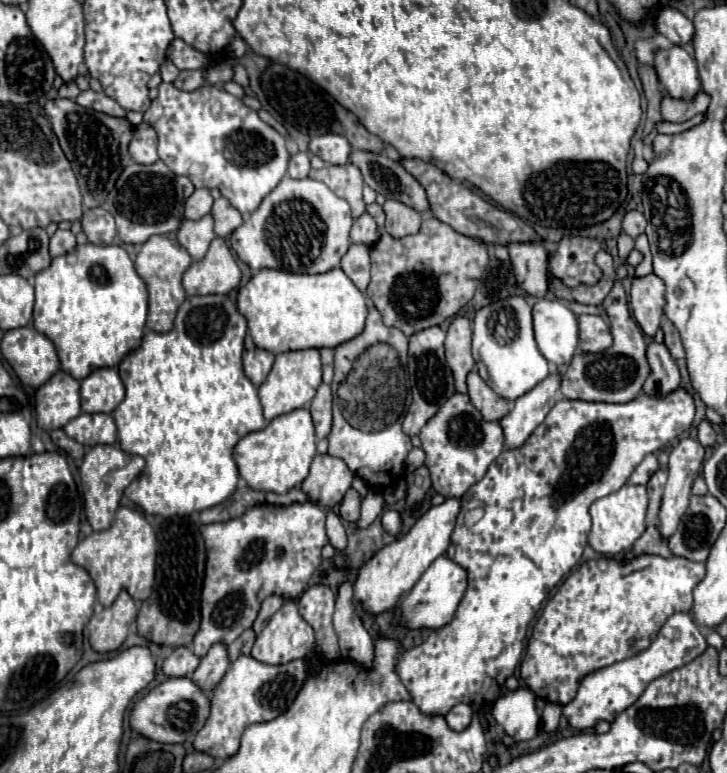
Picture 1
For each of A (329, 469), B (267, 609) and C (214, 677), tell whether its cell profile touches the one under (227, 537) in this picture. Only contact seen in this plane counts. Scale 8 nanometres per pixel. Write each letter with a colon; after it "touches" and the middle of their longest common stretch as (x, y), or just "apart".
A: touches (317, 505)
B: touches (261, 604)
C: touches (214, 644)

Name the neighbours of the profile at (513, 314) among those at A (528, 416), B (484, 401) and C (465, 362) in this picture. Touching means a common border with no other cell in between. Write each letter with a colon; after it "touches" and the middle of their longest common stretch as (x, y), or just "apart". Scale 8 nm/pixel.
A: touches (532, 387)
B: touches (491, 387)
C: touches (473, 359)

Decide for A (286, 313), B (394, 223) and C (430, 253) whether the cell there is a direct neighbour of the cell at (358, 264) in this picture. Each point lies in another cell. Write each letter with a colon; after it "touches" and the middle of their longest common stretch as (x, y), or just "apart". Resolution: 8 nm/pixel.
A: touches (351, 280)
B: apart
C: touches (370, 269)

